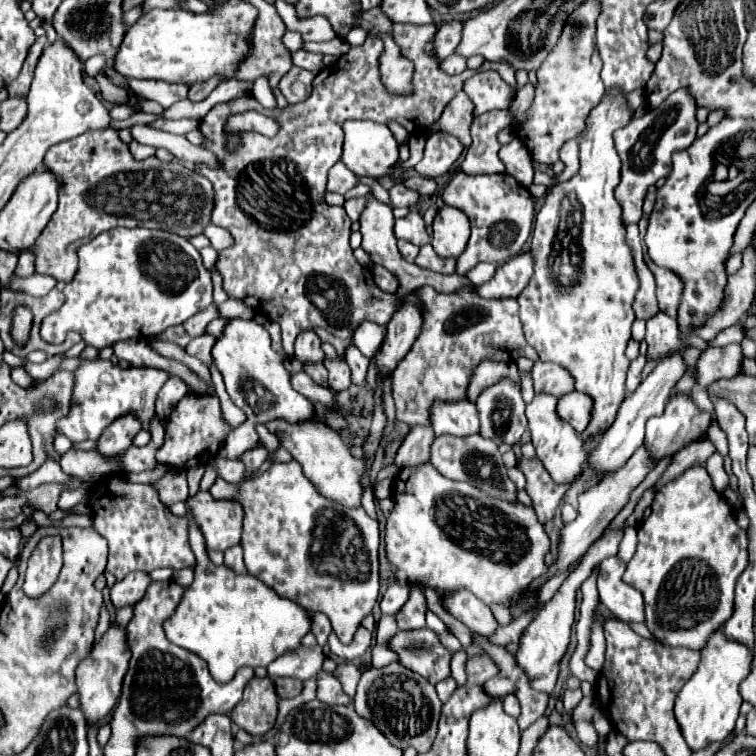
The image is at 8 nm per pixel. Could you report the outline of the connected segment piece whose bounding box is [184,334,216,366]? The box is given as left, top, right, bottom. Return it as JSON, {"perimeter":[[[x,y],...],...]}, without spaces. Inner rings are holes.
{"perimeter":[[[202,334],[202,336],[198,336],[198,338],[194,338],[184,350],[186,350],[186,354],[190,354],[190,356],[194,356],[194,358],[198,358],[198,360],[202,360],[206,366],[212,362],[212,342],[214,342],[216,338],[214,336],[208,336],[208,334]]]}

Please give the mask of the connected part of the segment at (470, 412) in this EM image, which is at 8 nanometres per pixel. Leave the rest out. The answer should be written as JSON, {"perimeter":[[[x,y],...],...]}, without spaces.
{"perimeter":[[[434,400],[430,406],[430,426],[436,436],[468,436],[478,432],[480,420],[476,414],[476,406],[468,400]]]}

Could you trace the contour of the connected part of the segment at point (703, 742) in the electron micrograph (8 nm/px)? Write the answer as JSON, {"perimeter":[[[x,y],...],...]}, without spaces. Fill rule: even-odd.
{"perimeter":[[[718,628],[708,638],[708,642],[704,644],[700,652],[702,656],[700,656],[698,670],[678,692],[676,706],[674,706],[676,720],[692,750],[700,750],[716,740],[724,740],[732,732],[732,728],[736,726],[740,704],[742,704],[738,684],[750,674],[750,666],[754,658],[754,652],[748,646],[736,640],[728,640],[722,628]]]}

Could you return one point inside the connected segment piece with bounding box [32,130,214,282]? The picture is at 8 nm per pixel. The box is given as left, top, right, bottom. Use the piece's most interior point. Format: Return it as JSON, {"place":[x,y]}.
{"place":[103,187]}

